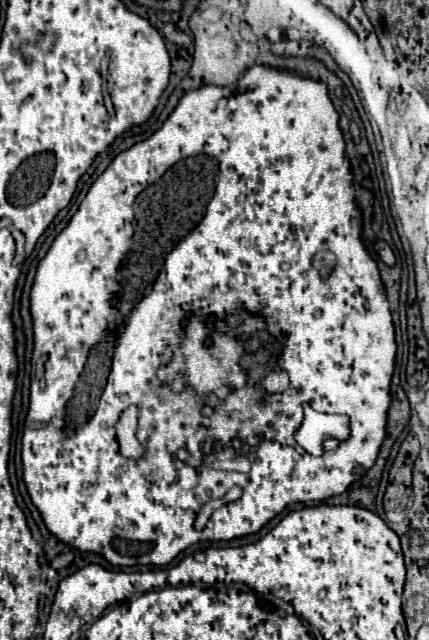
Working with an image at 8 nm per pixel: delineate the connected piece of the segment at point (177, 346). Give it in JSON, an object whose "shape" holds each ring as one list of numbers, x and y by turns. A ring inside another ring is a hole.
{"shape":[[255,64,255,66,247,68,247,70,241,74,241,78,237,80,237,84,235,84,235,86,203,84,203,86,199,86,199,88,195,88,195,90,189,90,189,92,185,92,185,94,181,96,179,104,173,108,173,112,169,114,169,118,163,122,163,126,161,126,159,130,155,130,147,140,143,140,143,142,139,142,139,144,133,144,129,150,125,150,125,152,117,154,117,156,113,158,113,162,105,168,105,172,103,172,103,174,101,174,101,176,91,184,91,188,89,188,89,192,87,192,85,200,79,204,77,212,73,214,73,218,69,220,69,224,61,230,61,234,53,240,53,244,51,244,51,248,47,250,45,258,39,262,37,272,35,272,35,280,33,280,33,286,31,286,31,294,29,294,29,310,31,310,31,318,33,318,33,358,31,358,29,412,27,412,27,420,25,420,27,424,25,424,25,428,23,428,23,438,21,438,21,460,23,460,23,482,25,482,25,486,27,486,27,492,29,492,29,496,31,496,31,502,33,502,33,504,35,504,35,508,39,510,39,514,41,514,41,518,43,518,43,522,45,522,47,530,49,530,49,532,51,532,59,542,69,544,69,546,73,546,75,550,101,554,101,556,103,556,111,566,127,566,127,568,129,568,129,566,135,566,135,564,143,564,143,566,147,566,147,564,153,564,153,566,167,566,167,564,171,564,171,562,179,556,179,552,183,552,187,546,193,546,193,544,197,544,197,542,203,542,203,540,211,540,211,542,229,542,229,540,233,540,233,538,241,538,241,536,257,534,257,532,259,532,259,530,261,530,261,528,263,528,271,518,275,518,275,516,277,516,285,506,289,506,289,504,295,504,295,502,323,502,323,500,327,500,327,498,331,498,331,496,343,494,343,492,345,492,345,490,347,490,347,488,349,488,357,478,361,478,369,468,373,468,373,464,375,464,375,460,377,460,377,454,379,454,379,448,381,448,381,444,383,444,383,440,385,440,387,412,389,412,389,406,391,406,391,378,393,378,393,372,395,372,397,342,395,342,395,326,393,326,393,316,391,316,391,310,389,310,389,300,387,300,387,294,385,294,385,286,383,286,383,280,381,280,381,276,379,276,377,262,371,258,371,254,369,254,369,250,367,250,367,246,365,246,365,242,363,242,361,234,363,234,363,218,361,218,361,210,359,210,357,200,355,200,353,170,351,170,351,162,349,162,347,152,345,152,345,138,343,138,343,132,341,132,341,128,339,128,339,114,337,114,337,110,335,110,335,106,333,106,333,102,331,102,331,98,329,98,329,88,327,88,327,84,323,84,321,80,307,78,307,76,303,76,303,74,295,72,295,70,279,70,279,68,271,68,271,66],[201,196,211,196,211,200,209,200,209,204,207,204,207,208,205,208,205,214,201,214],[319,250,329,250,329,252,333,252,333,254,337,256,337,260,339,260,339,264,335,264,333,272,331,272,325,280,321,278,321,274,319,274,319,272,313,268,313,264,311,264,313,256,315,256],[239,304,241,304,243,308,247,308,247,310,253,310,253,312,257,312,257,310,259,310,259,312,263,312,263,314,267,316,269,330,273,330,273,332,277,332,277,334,281,334,281,332,283,332,283,334,287,334,287,344,289,344,289,346,287,346,287,350,285,350,285,354,283,354,283,358,281,358,281,364,289,370,289,376,291,376,291,378,287,376,287,370,279,366,278,358,271,361,271,372,267,374,267,362,273,358,273,354,261,346,261,340,262,345,274,351,276,355,279,355,279,353,285,348,286,344,284,340,273,337,271,332,267,330,265,318,263,316,252,314,242,309,242,316,225,318,227,314,234,313],[195,315,199,315,202,320,205,320,205,325,211,325,211,323,213,323,212,331,205,340,204,338,209,333,209,329,207,326,204,326,199,317,194,317],[213,332,225,332,224,347,219,346,215,348,215,344,213,344,213,342,209,342],[244,370,249,372,251,382,259,382,259,380,267,374,267,376,259,382,259,386,261,386,261,390,263,390,263,396,261,396,257,390,255,390,255,392,241,390,242,388,249,386,249,384,247,384,248,377],[193,392,203,400,203,404,201,404,201,414,203,414,203,416,211,416,211,414,215,414,215,406,207,404,207,398,209,398,209,396,215,396,215,398,217,398,217,402,225,402,225,400,227,400,223,410,221,410,221,408,217,408,217,414,211,418,211,424,209,427,203,424,203,418,201,418,201,416,197,416,197,412,199,412,199,398,197,398],[131,404,139,404,139,410,141,410,136,437,139,442,147,448,147,456,143,458,141,462,119,456,119,444,117,444,115,424,119,422,119,416,123,414,123,410,125,410,125,408,129,408],[301,404,313,404,313,408,315,408,315,410,319,410,319,412,345,414,345,416,349,418,349,432,351,432,351,434,349,434,349,438,347,438,347,440,333,440,333,438,329,438,329,440,325,442,325,450,323,450,323,454,321,454,321,456,313,456,313,454,305,452,305,450,297,444,297,440,295,440,295,432,297,432,295,422,299,422,299,410,301,410],[239,452,249,452,247,456,249,456,249,460,251,460,251,470,249,470,247,474,241,474,241,472,227,472,227,470,217,470,217,468,209,468,209,466,205,466,207,462,211,462,211,456,213,456,213,460,225,460,225,458,235,458,235,454,239,454],[207,500,210,500,209,509,200,509,199,511,201,504,203,504,203,502,207,502]]}

